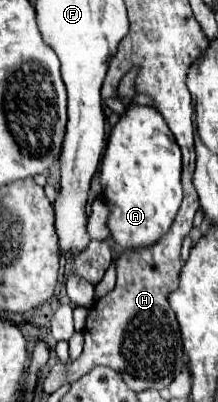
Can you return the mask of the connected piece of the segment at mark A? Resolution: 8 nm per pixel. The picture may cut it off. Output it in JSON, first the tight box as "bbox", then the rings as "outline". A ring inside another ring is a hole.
{"bbox":[100,105,182,249],"outline":[[[128,105],[128,111],[120,117],[120,121],[114,125],[114,129],[108,137],[106,153],[104,153],[102,165],[100,165],[102,197],[104,197],[106,205],[110,207],[108,229],[118,247],[146,249],[146,247],[156,245],[170,231],[170,223],[174,223],[176,213],[182,203],[180,173],[182,173],[182,153],[180,153],[180,147],[178,147],[172,131],[168,129],[164,117],[154,107]]]}

